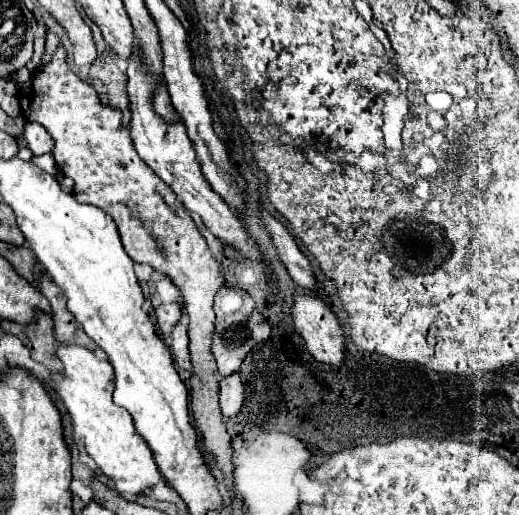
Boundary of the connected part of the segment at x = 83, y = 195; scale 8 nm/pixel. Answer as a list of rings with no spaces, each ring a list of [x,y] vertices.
[[[62,47],[54,53],[50,65],[32,75],[32,79],[20,89],[20,107],[26,121],[40,123],[54,139],[52,155],[60,171],[74,179],[76,201],[92,203],[106,211],[114,219],[122,245],[132,261],[152,265],[156,271],[168,275],[180,289],[190,317],[188,337],[194,365],[194,375],[190,377],[190,407],[196,429],[202,433],[204,451],[214,457],[216,467],[224,475],[226,487],[232,489],[232,441],[222,423],[216,363],[210,353],[210,335],[214,331],[212,301],[222,285],[222,279],[218,277],[218,261],[212,257],[190,213],[176,201],[172,189],[138,157],[126,127],[122,127],[122,113],[102,105],[94,87],[68,69]]]

